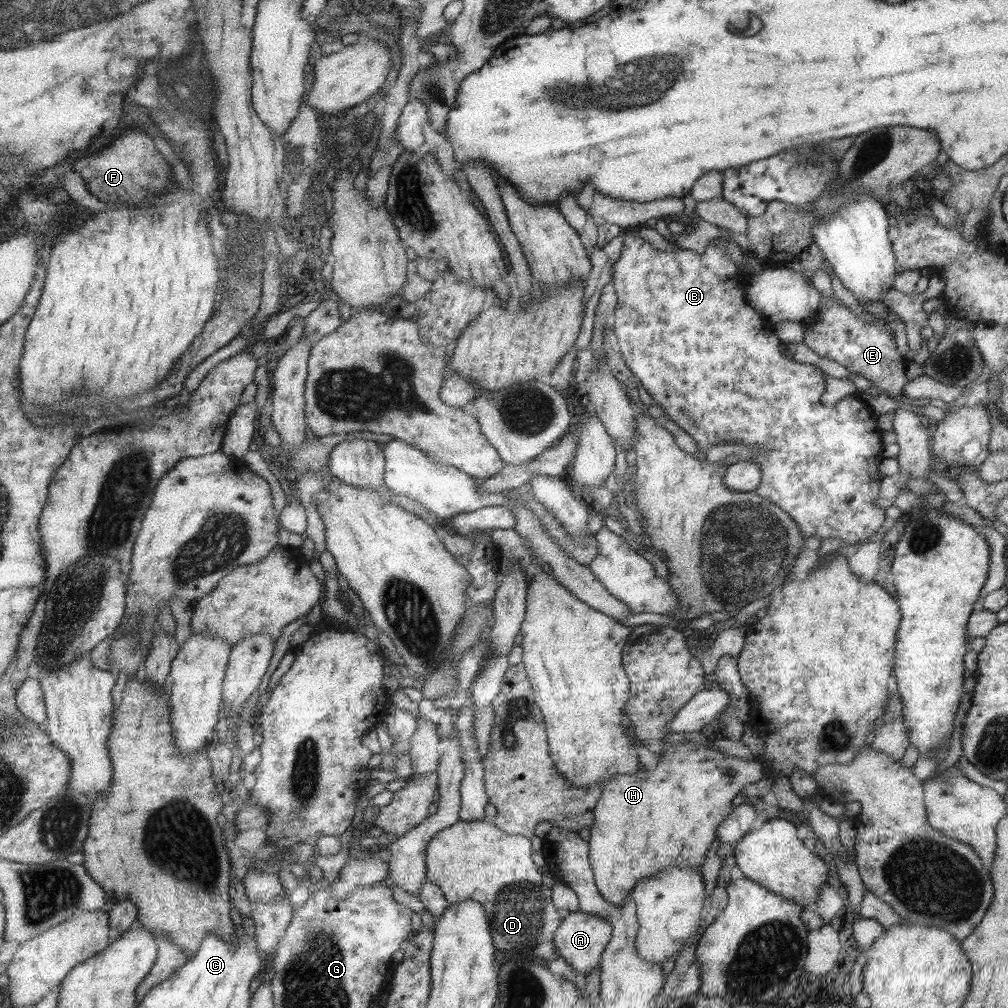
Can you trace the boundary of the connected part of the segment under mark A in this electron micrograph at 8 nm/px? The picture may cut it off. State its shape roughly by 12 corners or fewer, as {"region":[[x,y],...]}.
{"region":[[579,910],[563,913],[555,953],[575,972],[599,966],[611,924]]}

